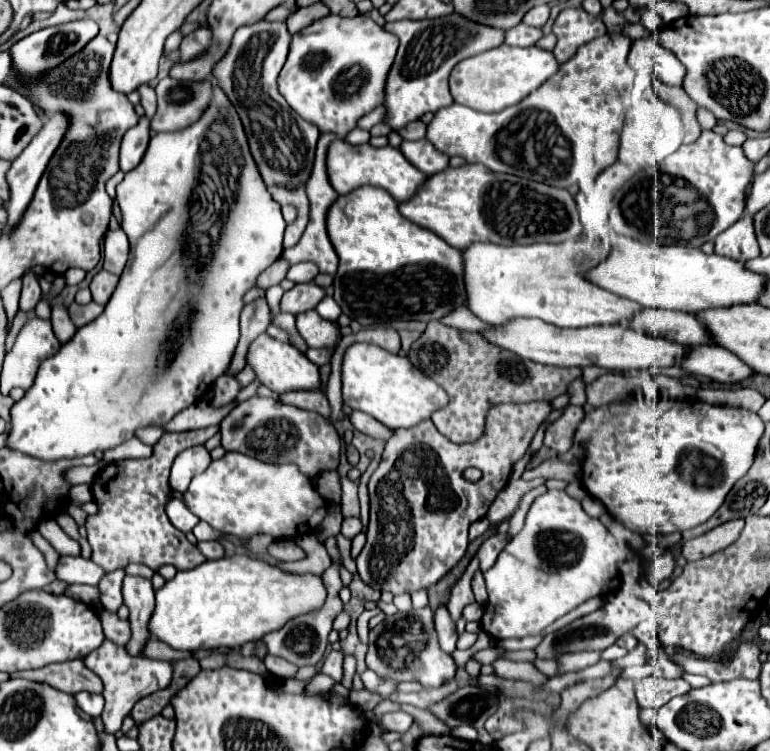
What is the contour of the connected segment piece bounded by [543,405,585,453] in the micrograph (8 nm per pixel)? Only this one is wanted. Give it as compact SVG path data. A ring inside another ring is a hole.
M569 405L563 411L563 415L547 427L543 445L549 447L549 449L555 449L557 453L567 453L571 449L571 445L573 445L575 431L577 431L577 427L579 427L579 423L583 419L585 419L583 407Z

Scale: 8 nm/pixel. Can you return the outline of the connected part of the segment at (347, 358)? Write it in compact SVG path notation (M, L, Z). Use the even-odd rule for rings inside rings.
M353 343L345 349L341 363L341 381L343 401L351 409L369 413L389 429L413 427L447 403L447 393L433 379L427 379L427 375L413 367L407 357L393 355L371 343Z

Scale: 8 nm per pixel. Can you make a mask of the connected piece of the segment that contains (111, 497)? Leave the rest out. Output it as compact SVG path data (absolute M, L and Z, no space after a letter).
M207 427L185 433L165 433L149 459L121 459L109 463L95 477L91 485L93 501L99 511L87 517L87 539L91 545L91 561L95 561L105 571L125 569L129 563L143 563L151 569L159 569L169 563L177 571L187 571L205 561L195 545L191 545L185 535L175 529L165 513L165 505L171 501L169 471L175 455L187 447L205 443L217 433L219 427Z

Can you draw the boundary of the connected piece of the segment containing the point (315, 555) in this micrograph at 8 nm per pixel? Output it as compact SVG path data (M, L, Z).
M313 533L299 537L299 547L307 553L305 559L293 561L293 563L279 563L283 571L289 573L315 573L321 575L327 567L331 567L331 557L327 555L325 547L315 539Z

